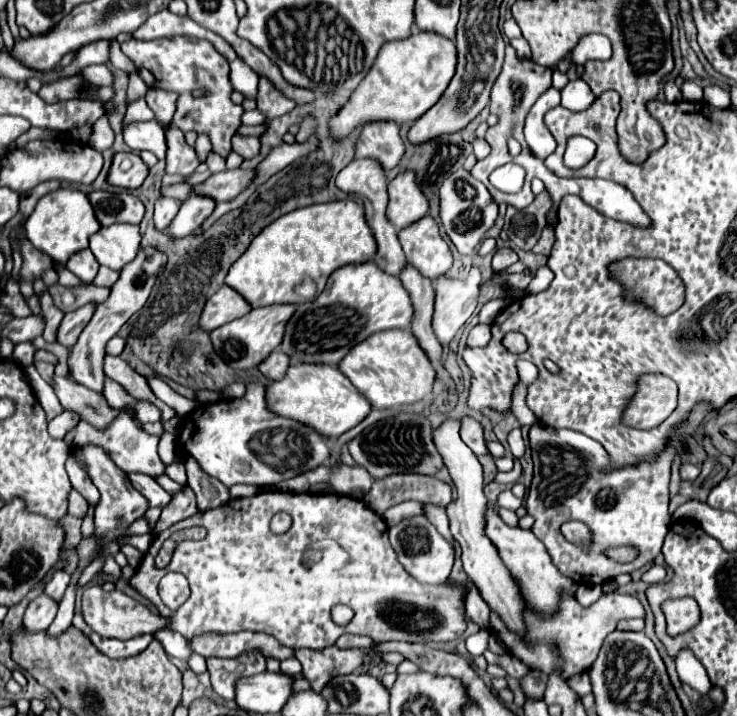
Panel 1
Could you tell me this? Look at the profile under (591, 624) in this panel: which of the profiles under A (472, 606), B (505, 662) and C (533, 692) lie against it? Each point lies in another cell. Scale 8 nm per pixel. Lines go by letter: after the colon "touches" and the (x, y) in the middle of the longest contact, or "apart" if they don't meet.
A: touches (490, 622)
B: touches (519, 659)
C: touches (538, 669)

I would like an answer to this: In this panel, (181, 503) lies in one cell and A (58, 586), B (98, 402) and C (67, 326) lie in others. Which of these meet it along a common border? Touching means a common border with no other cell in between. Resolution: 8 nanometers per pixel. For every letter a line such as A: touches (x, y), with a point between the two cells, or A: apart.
A: apart
B: apart
C: apart

